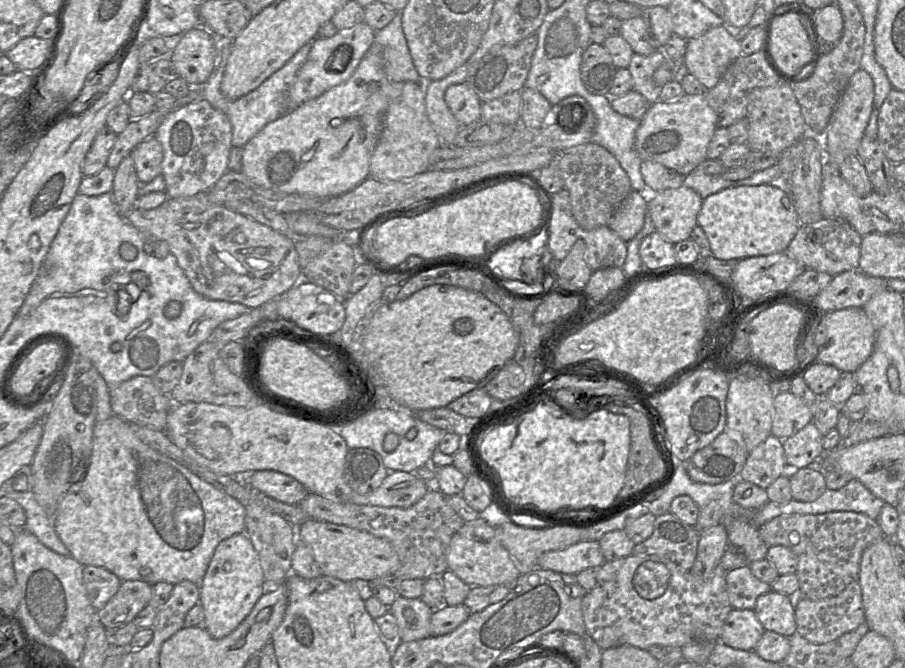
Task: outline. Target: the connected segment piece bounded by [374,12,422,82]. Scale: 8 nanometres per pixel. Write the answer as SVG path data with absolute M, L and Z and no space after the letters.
M402 12L383 29L375 32L374 42L382 51L386 76L393 82L420 82L402 28Z

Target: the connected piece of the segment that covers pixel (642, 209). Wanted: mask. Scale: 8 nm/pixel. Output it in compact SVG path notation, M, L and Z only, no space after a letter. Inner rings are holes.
M632 190L613 214L608 227L624 242L629 242L643 228L646 210L645 198Z

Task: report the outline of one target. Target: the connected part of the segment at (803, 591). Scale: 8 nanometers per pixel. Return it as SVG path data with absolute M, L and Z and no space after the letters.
M852 511L781 515L758 529L767 547L782 545L796 555L799 594L812 600L837 596L850 582L857 580L864 550L885 538L876 520Z

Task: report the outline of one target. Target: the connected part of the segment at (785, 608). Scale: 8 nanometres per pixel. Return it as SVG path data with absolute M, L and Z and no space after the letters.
M771 590L757 598L754 612L765 630L785 637L796 632L795 597Z

